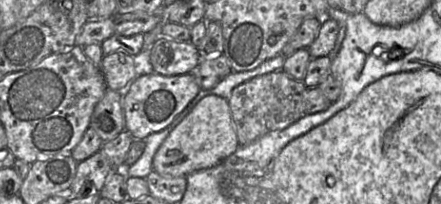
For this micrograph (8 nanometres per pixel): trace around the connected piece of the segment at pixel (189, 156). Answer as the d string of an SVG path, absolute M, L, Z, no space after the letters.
M217 95L202 98L166 137L153 158L153 170L163 177L180 177L211 168L239 147L228 101Z

